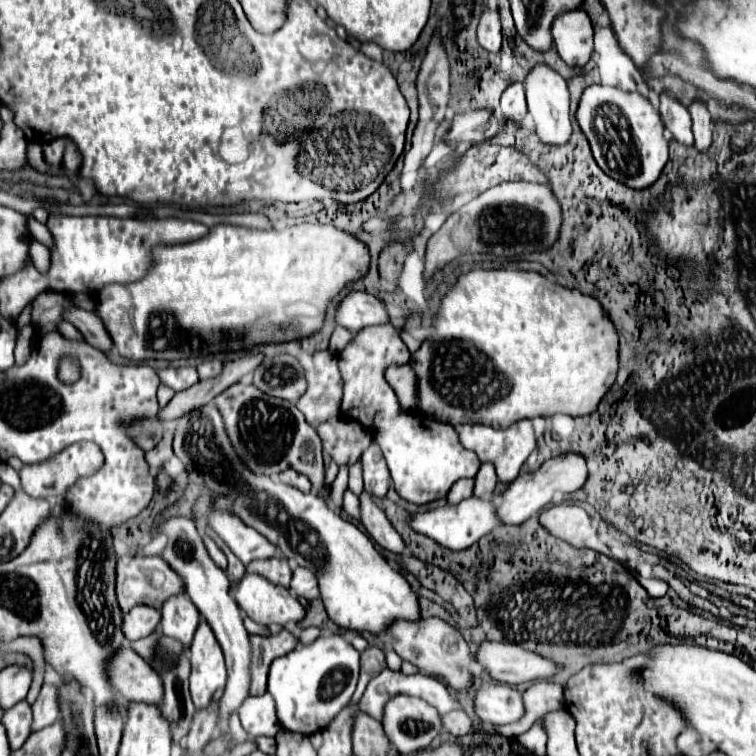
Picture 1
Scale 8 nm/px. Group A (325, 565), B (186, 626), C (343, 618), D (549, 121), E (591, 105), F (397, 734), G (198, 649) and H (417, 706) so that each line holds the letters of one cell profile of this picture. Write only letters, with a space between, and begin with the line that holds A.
A C
B
D
E
F H
G

